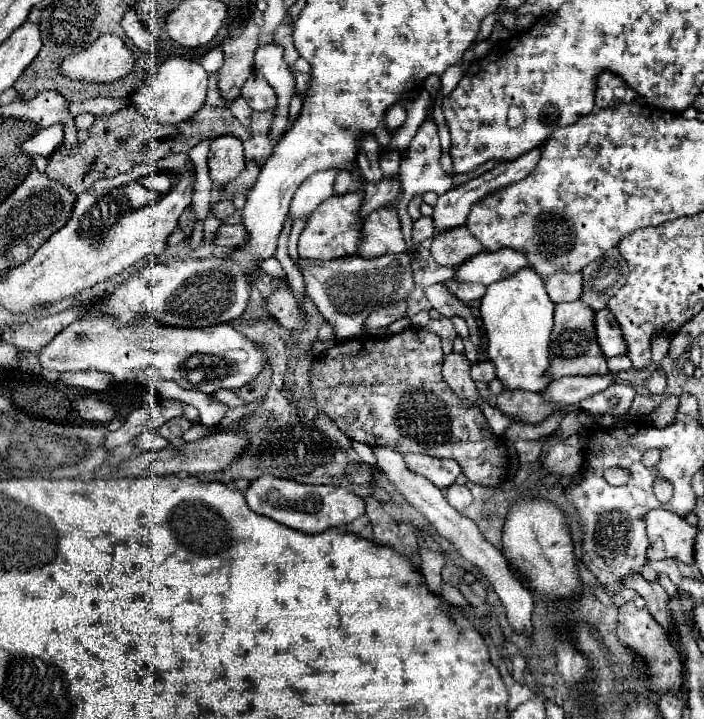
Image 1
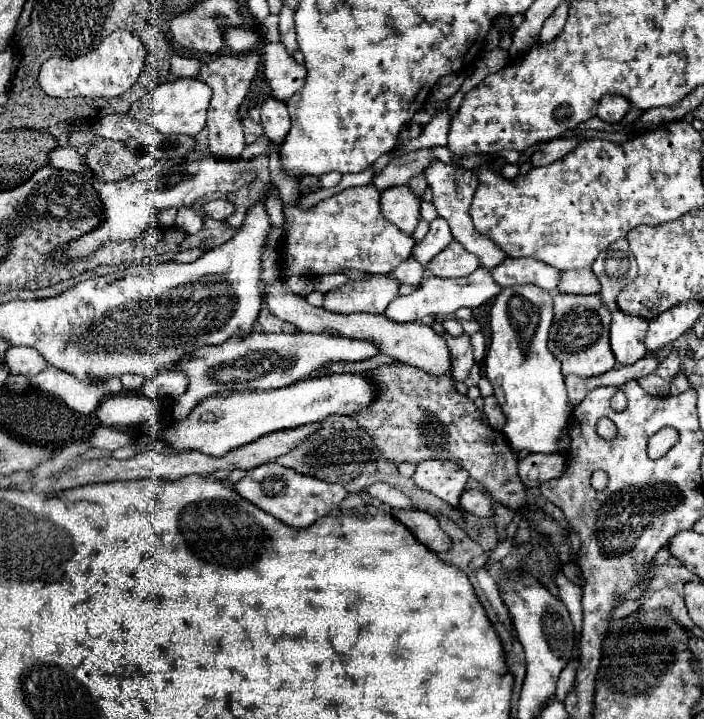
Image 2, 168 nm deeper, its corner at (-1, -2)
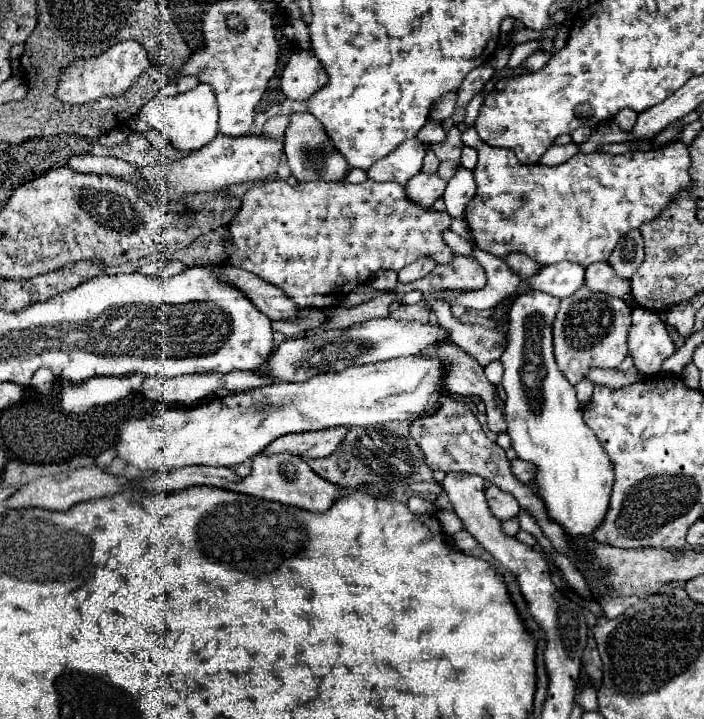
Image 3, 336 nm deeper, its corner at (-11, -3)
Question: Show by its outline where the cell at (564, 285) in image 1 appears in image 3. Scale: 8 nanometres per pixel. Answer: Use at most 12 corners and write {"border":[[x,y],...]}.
{"border":[[609,262],[587,266],[585,286],[633,302],[631,282]]}

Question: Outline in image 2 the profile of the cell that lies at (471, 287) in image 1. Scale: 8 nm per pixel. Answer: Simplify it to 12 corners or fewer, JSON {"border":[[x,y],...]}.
{"border":[[479,267],[467,277],[431,277],[395,297],[395,323],[479,307],[501,287]]}

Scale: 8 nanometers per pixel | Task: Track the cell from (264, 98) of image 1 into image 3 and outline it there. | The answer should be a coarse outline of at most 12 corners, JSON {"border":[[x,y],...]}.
{"border":[[309,112],[291,114],[285,154],[299,182],[339,182],[349,164]]}

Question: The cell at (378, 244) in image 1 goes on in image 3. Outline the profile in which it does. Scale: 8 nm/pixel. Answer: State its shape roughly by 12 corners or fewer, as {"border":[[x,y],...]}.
{"border":[[439,174],[413,176],[405,190],[413,202],[431,208],[447,182]]}

